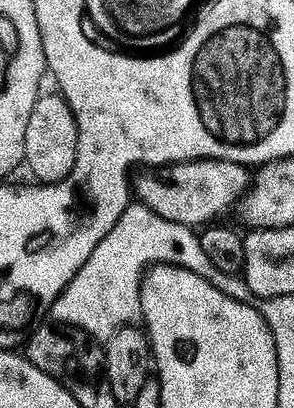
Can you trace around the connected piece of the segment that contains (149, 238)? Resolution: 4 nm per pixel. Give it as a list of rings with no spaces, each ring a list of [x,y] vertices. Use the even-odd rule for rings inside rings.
[[[133,202],[115,228],[100,242],[91,259],[87,260],[87,264],[53,303],[51,313],[59,321],[81,329],[78,331],[90,337],[95,336],[96,341],[108,342],[118,330],[142,319],[144,277],[148,268],[160,265],[193,271],[203,276],[213,287],[219,288],[225,296],[242,297],[242,279],[236,274],[224,274],[215,268],[194,227],[164,220],[145,205]]]

